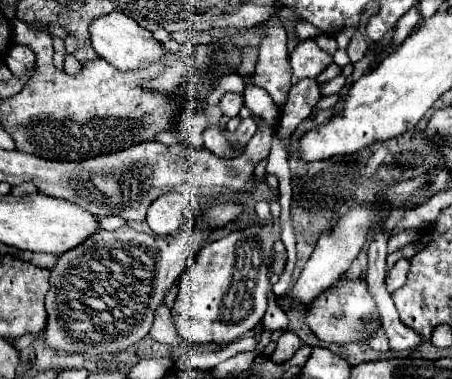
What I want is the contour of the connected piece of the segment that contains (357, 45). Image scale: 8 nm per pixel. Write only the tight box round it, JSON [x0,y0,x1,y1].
[346,37,368,63]

